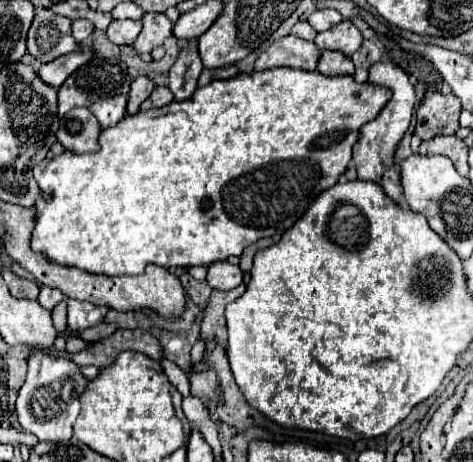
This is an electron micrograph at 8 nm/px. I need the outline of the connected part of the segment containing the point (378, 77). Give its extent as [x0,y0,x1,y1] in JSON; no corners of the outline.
[353,62,415,204]

